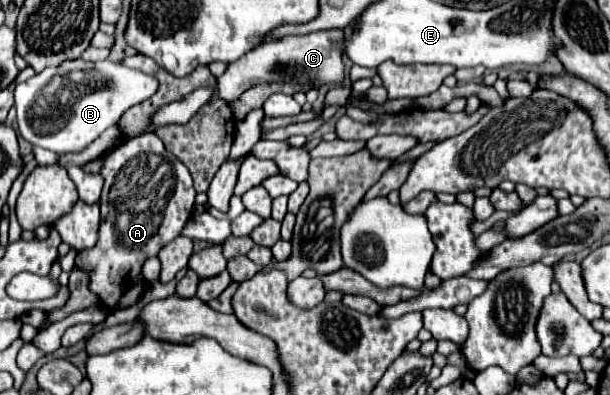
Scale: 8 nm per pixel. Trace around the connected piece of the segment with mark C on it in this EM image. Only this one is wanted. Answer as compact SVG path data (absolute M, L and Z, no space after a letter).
M344 29L314 31L308 35L288 35L256 47L248 55L232 61L222 77L218 77L218 95L226 101L236 101L248 87L258 83L310 83L314 89L320 85L340 85L344 81L342 61Z

